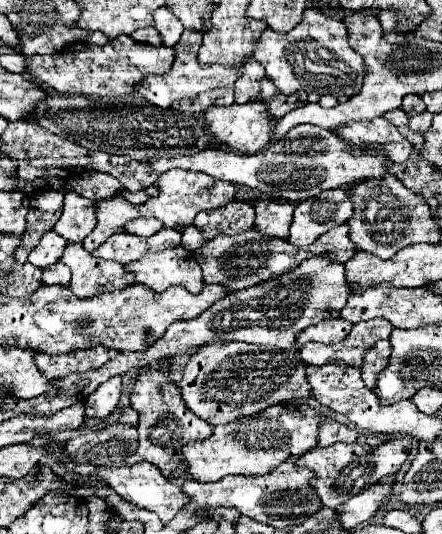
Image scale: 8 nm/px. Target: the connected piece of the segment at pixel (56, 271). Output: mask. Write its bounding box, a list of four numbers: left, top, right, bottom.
[43,262,67,286]

